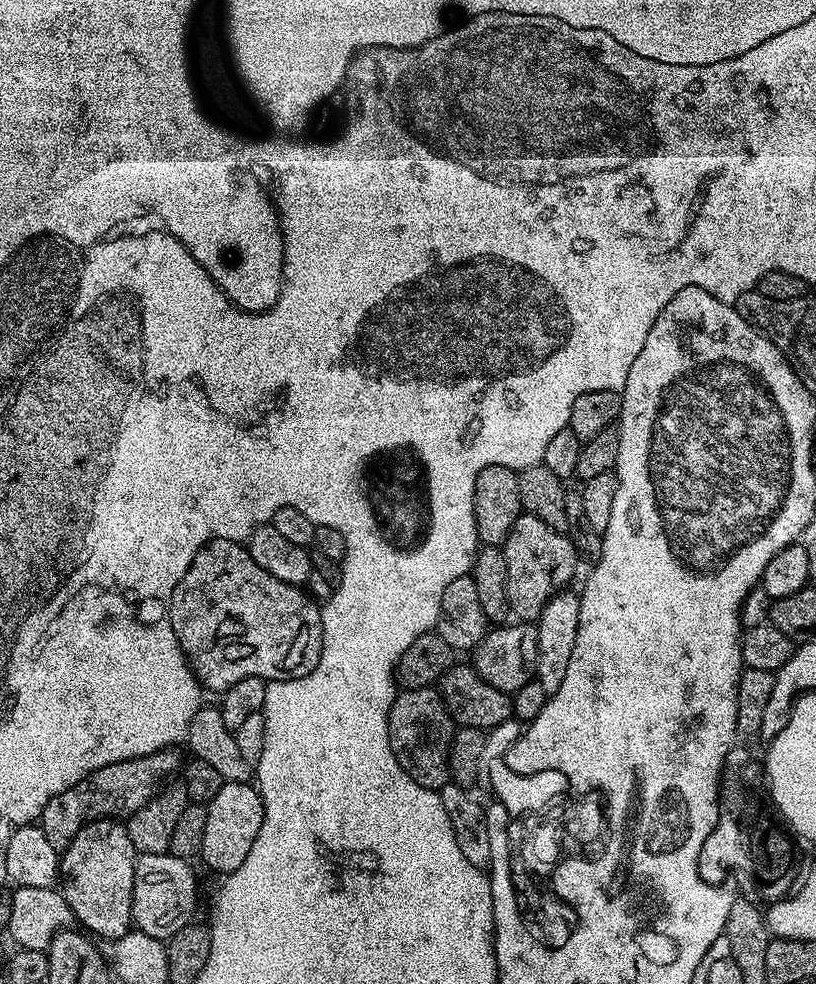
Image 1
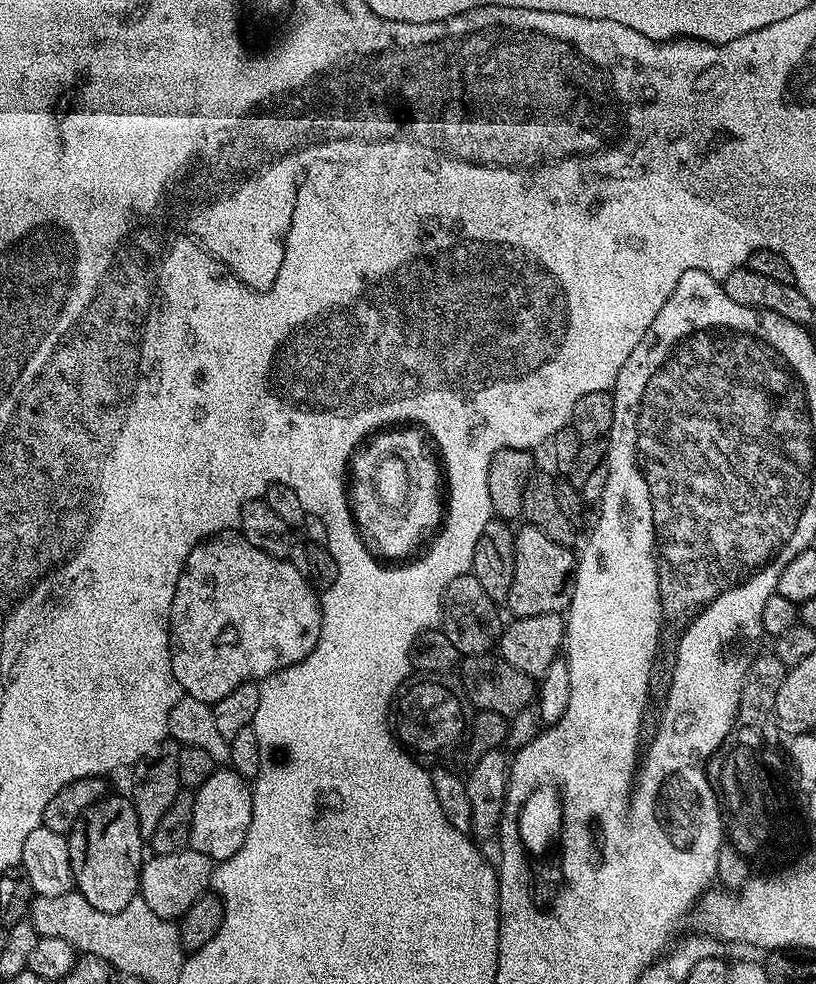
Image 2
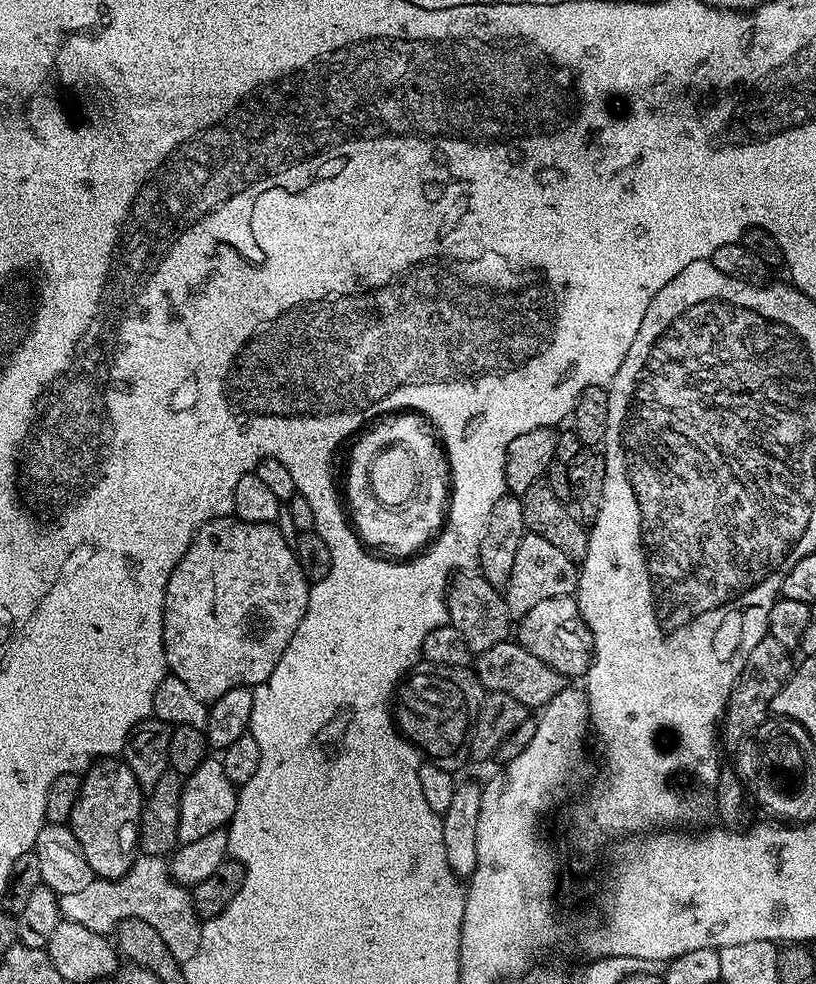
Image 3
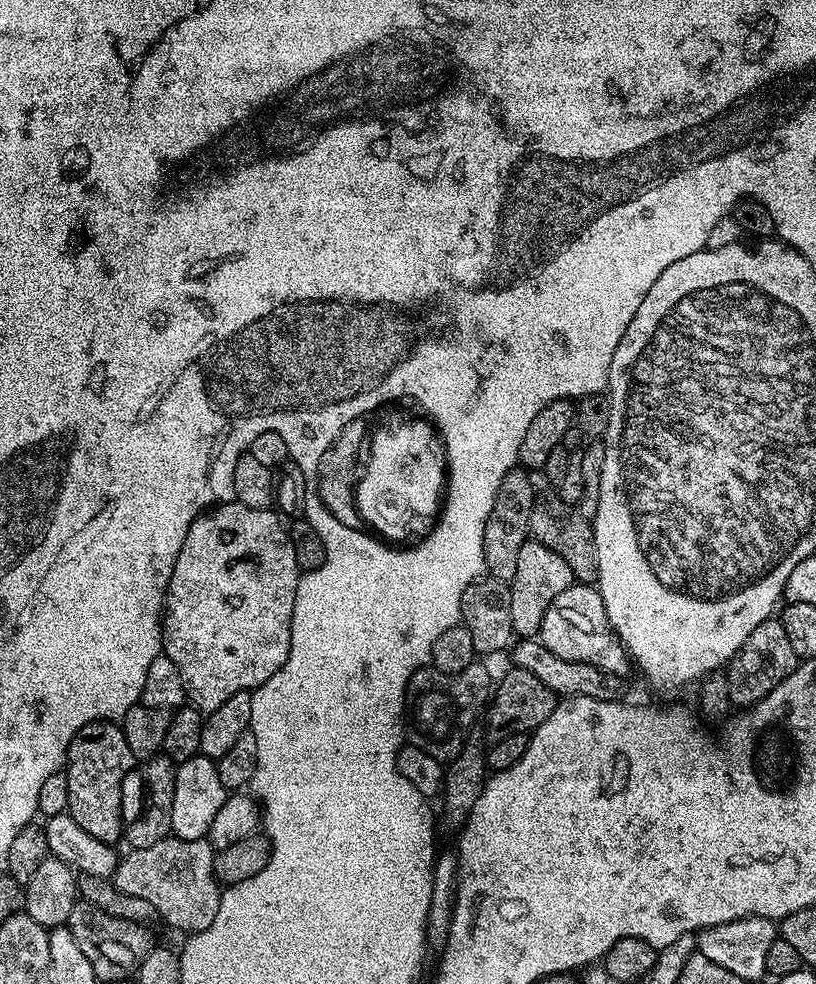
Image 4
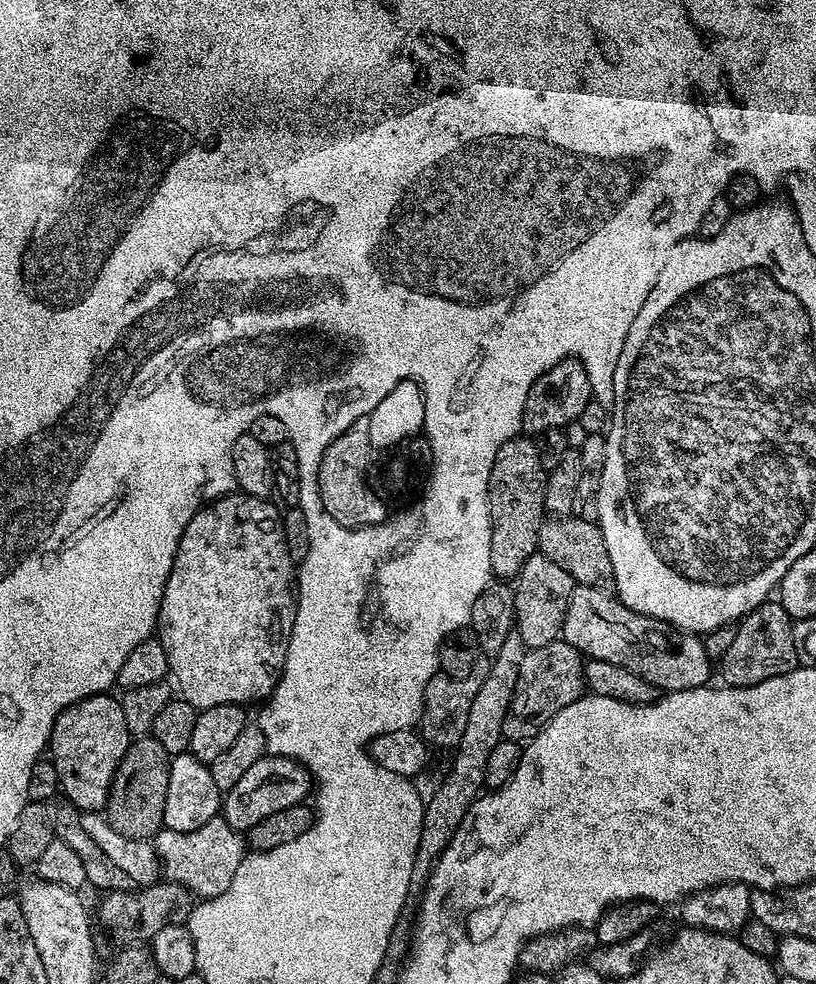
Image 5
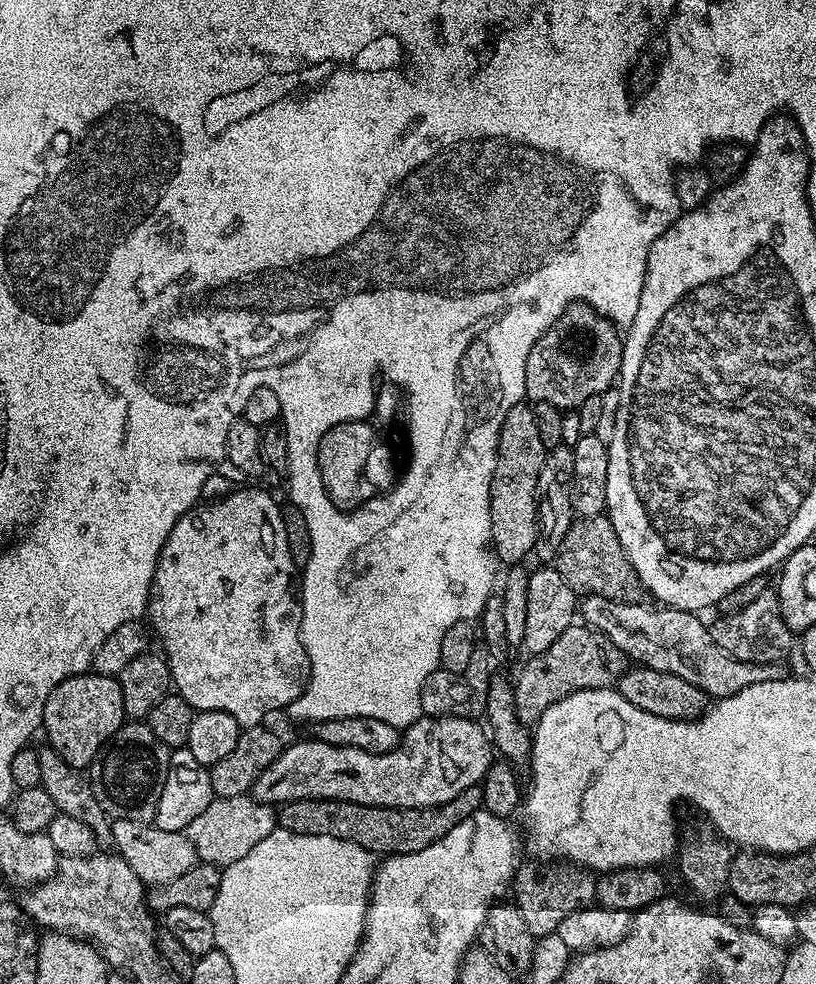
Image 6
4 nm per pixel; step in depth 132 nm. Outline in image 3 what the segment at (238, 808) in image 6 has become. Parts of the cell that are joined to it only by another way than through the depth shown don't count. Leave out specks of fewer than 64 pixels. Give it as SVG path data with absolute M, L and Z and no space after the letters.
M137 855L125 876L117 880L93 878L83 890L61 896L60 914L65 920L105 934L115 933L123 920L141 920L158 930L174 959L183 962L198 954L202 917L196 911L191 891L173 880L169 861L163 856Z

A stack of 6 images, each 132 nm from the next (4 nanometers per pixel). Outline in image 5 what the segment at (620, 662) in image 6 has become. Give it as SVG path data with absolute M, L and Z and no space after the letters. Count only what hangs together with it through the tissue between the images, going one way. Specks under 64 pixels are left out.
M562 638L546 646L527 649L513 700L502 722L503 739L517 742L533 740L550 722L550 718L558 714L558 710L585 695L584 666L580 651Z

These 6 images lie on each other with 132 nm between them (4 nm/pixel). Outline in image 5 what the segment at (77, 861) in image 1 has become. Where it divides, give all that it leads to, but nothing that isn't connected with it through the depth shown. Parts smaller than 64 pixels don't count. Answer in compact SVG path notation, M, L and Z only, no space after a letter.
M115 695L87 696L85 700L70 705L56 719L50 741L50 759L54 770L58 770L63 799L81 813L100 812L108 803L112 779L129 743L126 714L122 714L122 706Z

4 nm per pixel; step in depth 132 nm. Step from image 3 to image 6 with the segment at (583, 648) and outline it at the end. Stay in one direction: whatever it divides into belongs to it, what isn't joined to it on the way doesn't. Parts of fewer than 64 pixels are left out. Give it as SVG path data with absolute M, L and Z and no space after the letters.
M585 596L579 601L578 612L583 623L610 638L629 661L666 674L678 674L678 678L686 678L686 682L701 688L708 698L738 694L738 690L746 690L746 686L781 679L780 664L747 664L719 648L709 625L703 624L697 613L667 606L652 607L656 608L647 608L644 602L626 604L623 600Z

